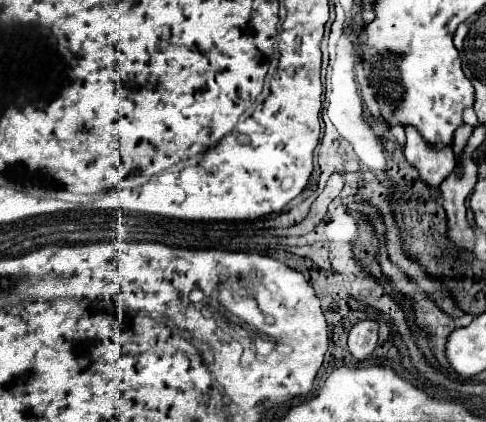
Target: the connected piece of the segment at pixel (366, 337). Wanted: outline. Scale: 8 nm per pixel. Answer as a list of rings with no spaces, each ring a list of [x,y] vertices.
[[[359,320],[349,332],[349,350],[357,360],[365,360],[377,344],[379,324],[375,320]]]

